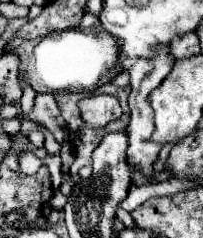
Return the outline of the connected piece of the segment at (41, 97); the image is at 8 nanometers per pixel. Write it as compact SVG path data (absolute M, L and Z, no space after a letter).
M38 93L35 97L34 109L32 109L30 117L24 115L24 119L30 119L30 121L46 125L60 145L66 143L66 121L60 115L60 107L58 107L54 95Z

